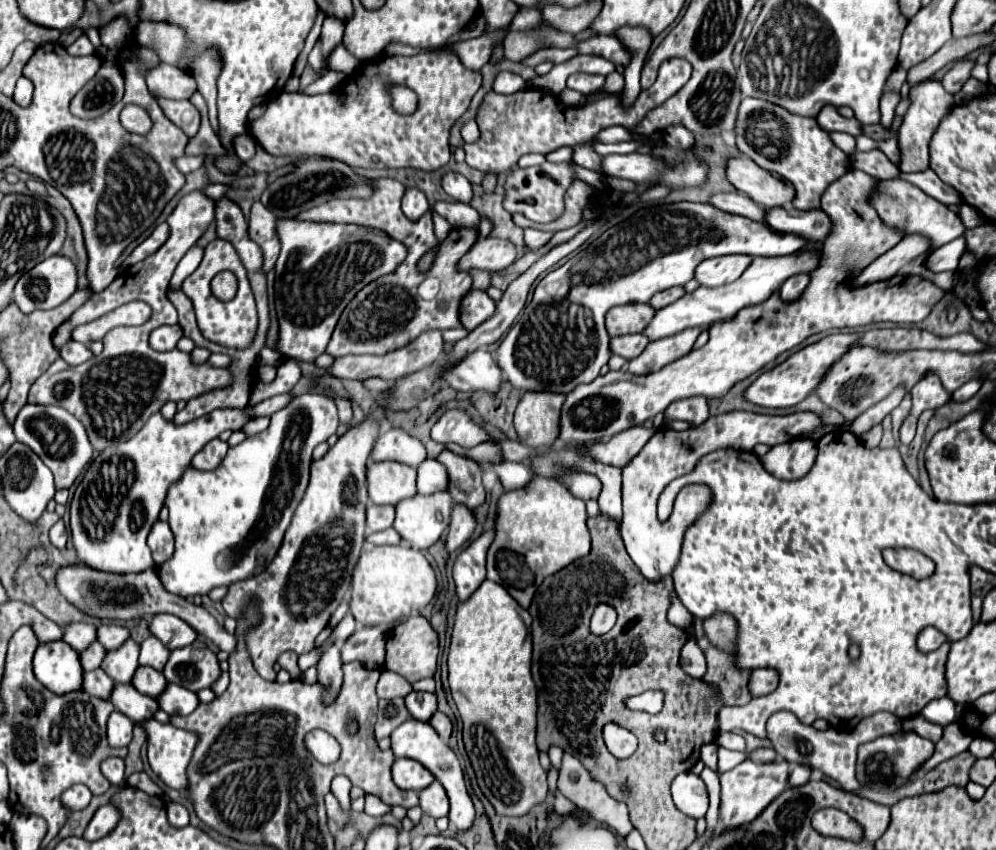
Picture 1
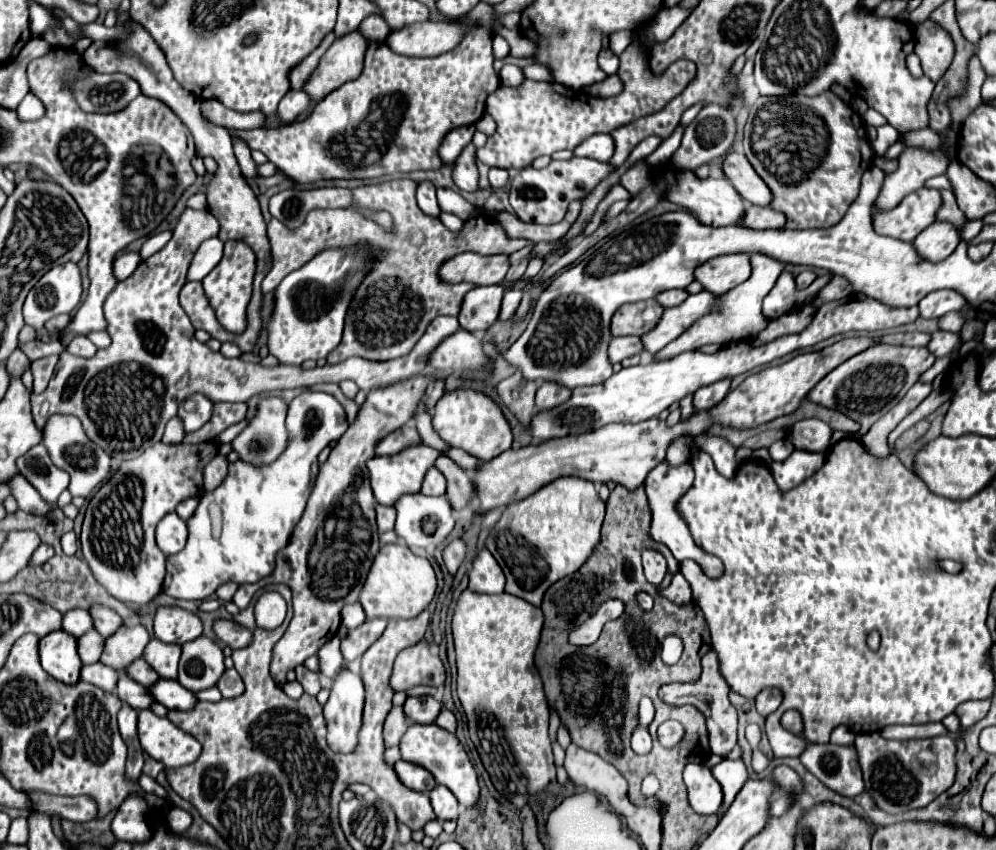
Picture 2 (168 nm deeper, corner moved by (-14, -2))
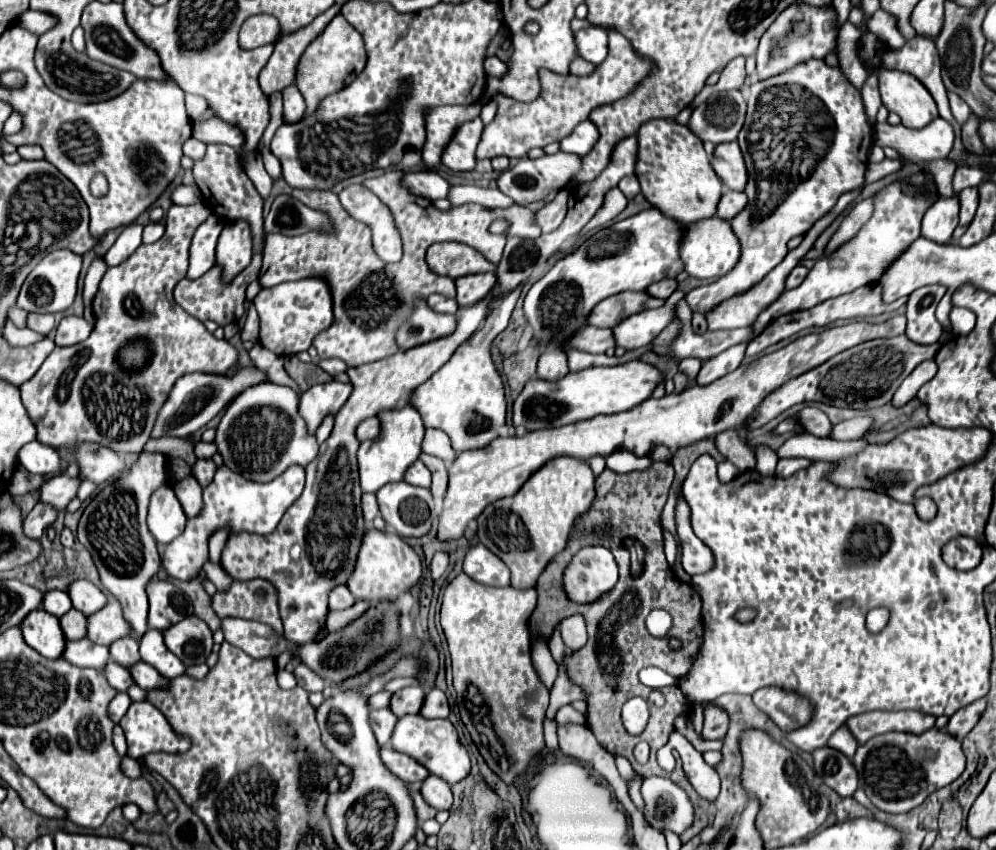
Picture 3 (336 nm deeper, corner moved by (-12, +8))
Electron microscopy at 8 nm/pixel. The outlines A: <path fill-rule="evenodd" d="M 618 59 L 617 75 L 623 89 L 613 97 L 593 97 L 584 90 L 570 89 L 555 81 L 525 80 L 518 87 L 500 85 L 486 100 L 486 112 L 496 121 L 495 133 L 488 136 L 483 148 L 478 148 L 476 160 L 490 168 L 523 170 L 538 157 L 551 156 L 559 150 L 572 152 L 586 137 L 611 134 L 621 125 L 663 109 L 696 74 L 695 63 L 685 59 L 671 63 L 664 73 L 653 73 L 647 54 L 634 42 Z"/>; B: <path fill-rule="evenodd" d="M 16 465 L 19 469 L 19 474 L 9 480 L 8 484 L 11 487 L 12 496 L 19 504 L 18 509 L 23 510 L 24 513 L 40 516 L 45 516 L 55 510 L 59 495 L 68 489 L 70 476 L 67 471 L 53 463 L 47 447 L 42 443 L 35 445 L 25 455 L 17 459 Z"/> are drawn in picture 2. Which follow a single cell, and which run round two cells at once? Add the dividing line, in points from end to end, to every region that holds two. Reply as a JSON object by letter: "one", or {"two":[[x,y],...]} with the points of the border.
{"A":"one","B":{"two":[[19,474],[43,498],[55,504]]}}

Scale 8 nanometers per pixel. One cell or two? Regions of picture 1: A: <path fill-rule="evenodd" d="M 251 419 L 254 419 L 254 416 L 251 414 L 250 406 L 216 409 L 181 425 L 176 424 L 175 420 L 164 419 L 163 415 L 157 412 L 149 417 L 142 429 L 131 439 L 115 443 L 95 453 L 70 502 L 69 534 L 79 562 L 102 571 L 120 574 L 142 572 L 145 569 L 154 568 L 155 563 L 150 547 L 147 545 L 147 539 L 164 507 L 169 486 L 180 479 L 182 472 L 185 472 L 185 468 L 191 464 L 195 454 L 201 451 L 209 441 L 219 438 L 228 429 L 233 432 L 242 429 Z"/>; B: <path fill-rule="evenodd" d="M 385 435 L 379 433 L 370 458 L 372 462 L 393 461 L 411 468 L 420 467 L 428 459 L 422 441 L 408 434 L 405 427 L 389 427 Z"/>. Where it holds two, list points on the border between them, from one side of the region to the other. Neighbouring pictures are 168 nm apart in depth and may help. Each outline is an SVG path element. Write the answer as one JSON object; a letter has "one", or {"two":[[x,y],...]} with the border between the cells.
{"A":"one","B":"one"}

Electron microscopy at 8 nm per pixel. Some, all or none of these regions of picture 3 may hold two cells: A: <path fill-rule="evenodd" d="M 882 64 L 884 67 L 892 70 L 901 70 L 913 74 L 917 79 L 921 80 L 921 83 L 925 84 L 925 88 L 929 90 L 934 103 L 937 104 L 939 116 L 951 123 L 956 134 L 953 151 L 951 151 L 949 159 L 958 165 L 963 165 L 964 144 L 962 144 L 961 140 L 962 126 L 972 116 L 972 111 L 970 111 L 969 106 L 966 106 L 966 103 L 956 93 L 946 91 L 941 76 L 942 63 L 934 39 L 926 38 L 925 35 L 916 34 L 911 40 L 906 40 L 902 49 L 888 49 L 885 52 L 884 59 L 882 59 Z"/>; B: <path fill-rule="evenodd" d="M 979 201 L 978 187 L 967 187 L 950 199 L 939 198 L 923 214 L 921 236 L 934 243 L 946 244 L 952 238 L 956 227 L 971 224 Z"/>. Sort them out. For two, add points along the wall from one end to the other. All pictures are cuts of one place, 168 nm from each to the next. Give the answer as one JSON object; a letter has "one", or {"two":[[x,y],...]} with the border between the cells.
{"A":{"two":[[948,92],[947,98],[951,115],[961,127]]},"B":{"two":[[957,195],[959,210],[959,225]]}}

